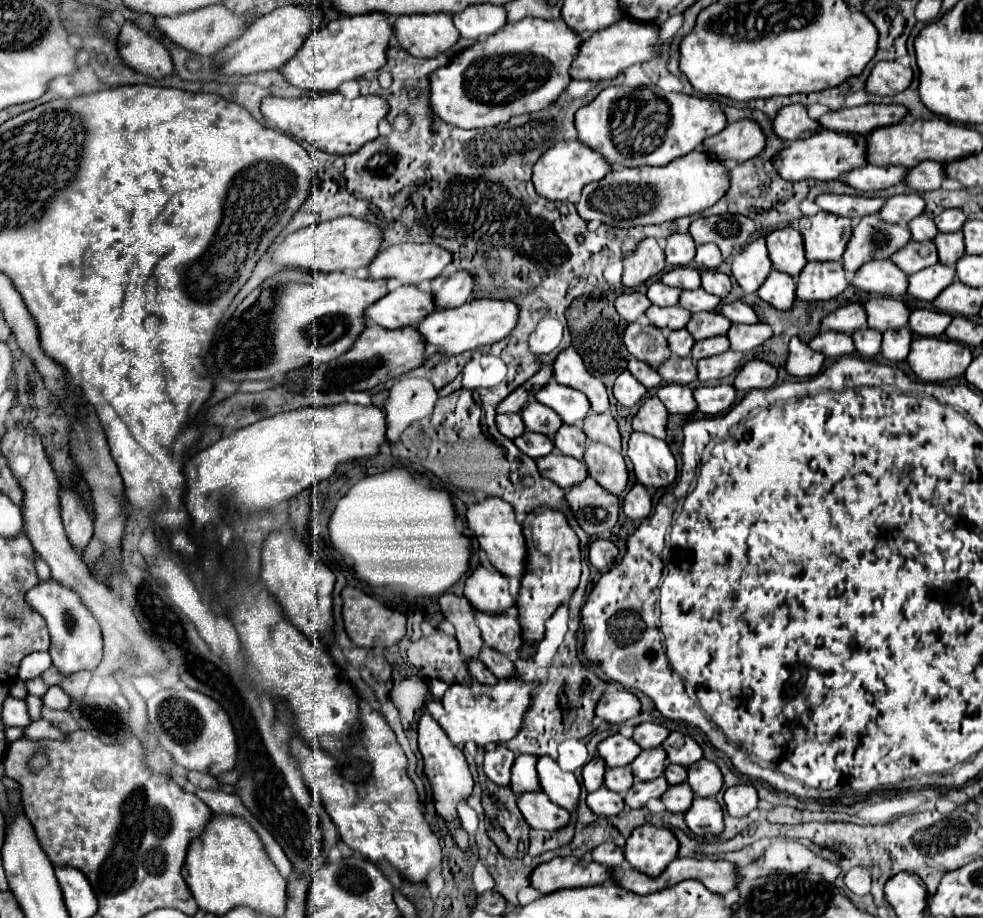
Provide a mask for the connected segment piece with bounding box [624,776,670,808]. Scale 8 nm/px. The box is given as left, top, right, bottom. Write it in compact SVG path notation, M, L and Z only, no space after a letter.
M660 776L656 780L650 780L650 782L636 780L632 790L628 794L624 794L624 802L630 808L644 808L648 800L660 798L668 788L670 788L670 784L664 780L664 776Z

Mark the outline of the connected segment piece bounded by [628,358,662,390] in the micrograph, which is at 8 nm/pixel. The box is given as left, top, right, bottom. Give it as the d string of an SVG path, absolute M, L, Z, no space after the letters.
M632 358L632 360L628 362L628 370L630 370L630 374L632 374L638 382L642 382L648 390L650 390L650 388L658 388L658 386L662 384L662 376L658 374L658 370L652 368L652 366L648 366L648 364L644 364L644 362L640 362L640 360L636 360L636 358Z

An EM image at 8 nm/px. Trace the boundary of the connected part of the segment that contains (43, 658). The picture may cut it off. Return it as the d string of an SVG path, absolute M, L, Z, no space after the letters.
M34 652L34 654L30 654L28 658L22 660L18 678L20 678L20 680L32 680L32 678L38 678L38 676L42 676L42 672L48 670L50 666L52 666L52 662L50 662L48 652Z

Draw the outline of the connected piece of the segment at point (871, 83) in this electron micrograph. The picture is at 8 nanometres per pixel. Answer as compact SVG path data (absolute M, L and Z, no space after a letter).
M886 60L874 66L866 82L866 88L868 92L878 96L896 96L898 92L904 92L912 84L912 78L914 72L910 66L902 66L896 60Z

